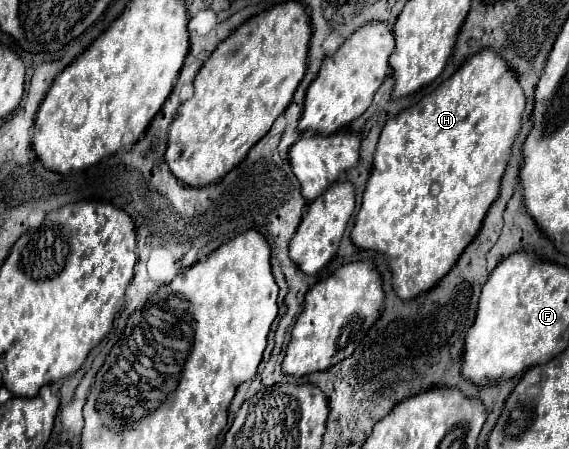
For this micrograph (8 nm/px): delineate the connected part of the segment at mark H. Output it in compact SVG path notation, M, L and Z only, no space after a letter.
M483 50L483 52L471 56L437 90L433 90L431 94L421 98L421 102L417 102L415 106L411 106L411 108L399 112L397 116L393 116L383 126L379 142L377 142L377 150L375 150L375 156L373 156L373 170L371 170L371 176L369 176L369 180L365 184L363 202L361 202L361 208L359 208L357 216L355 216L355 224L353 224L353 230L351 230L351 242L361 250L373 250L373 252L385 254L387 264L389 264L389 268L393 272L393 288L395 288L395 292L397 292L397 296L401 300L411 300L411 298L417 298L423 292L429 292L457 264L457 260L463 254L463 250L477 236L489 206L499 196L501 178L503 178L505 168L507 168L511 146L513 146L515 136L519 134L519 128L521 128L523 110L525 110L525 94L523 94L523 90L521 90L521 86L519 86L519 82L515 78L515 74L509 70L509 66L505 66L505 62L501 62L501 56L497 56L493 50Z

